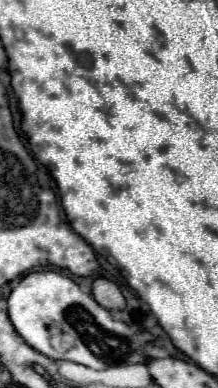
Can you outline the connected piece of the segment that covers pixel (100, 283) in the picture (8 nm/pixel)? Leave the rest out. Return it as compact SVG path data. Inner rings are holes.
M104 277L94 279L94 283L92 283L92 297L102 307L106 307L110 311L120 311L120 309L126 307L126 301L124 301L118 285L112 283L112 281L108 281L108 279L104 279Z

